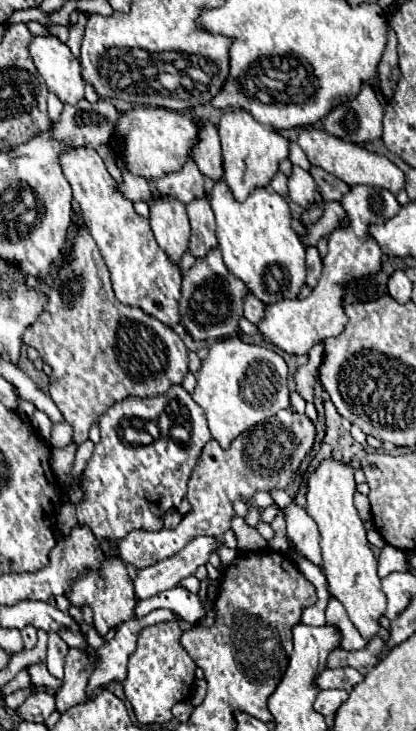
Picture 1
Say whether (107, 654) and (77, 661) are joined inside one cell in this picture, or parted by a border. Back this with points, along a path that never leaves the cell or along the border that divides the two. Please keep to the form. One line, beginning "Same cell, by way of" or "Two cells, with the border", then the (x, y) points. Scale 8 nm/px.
Two cells, with the border (75, 649), (82, 650), (86, 655), (89, 655), (93, 659), (92, 670), (86, 688), (86, 694), (88, 699)

